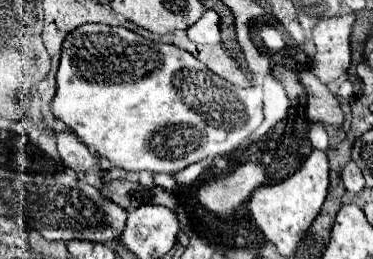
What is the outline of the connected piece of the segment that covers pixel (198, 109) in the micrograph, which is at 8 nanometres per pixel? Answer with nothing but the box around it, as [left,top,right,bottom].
[51,24,263,174]

